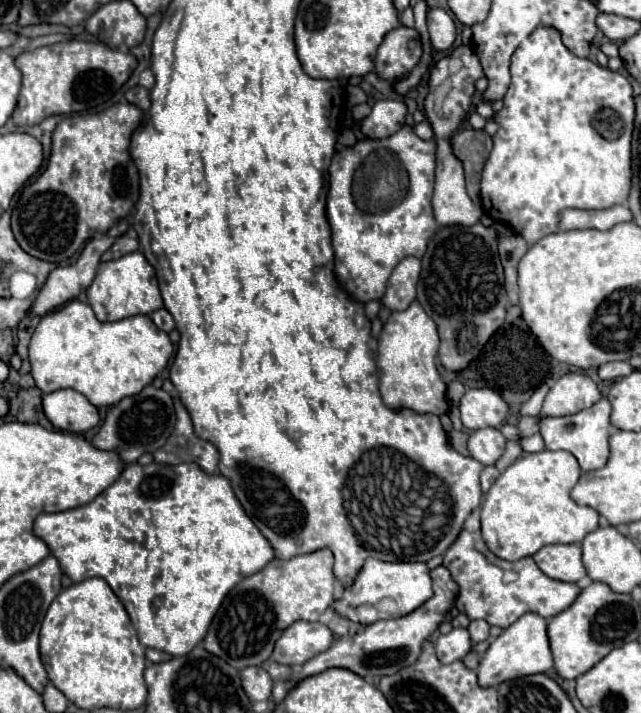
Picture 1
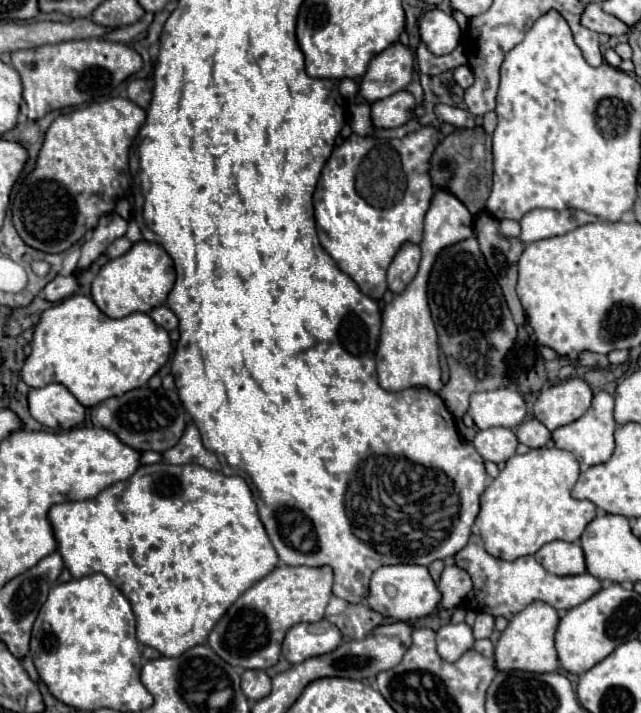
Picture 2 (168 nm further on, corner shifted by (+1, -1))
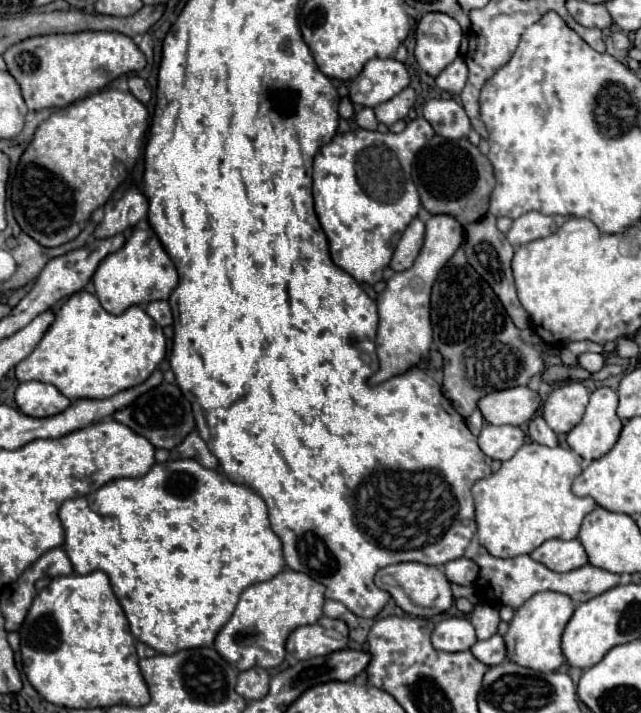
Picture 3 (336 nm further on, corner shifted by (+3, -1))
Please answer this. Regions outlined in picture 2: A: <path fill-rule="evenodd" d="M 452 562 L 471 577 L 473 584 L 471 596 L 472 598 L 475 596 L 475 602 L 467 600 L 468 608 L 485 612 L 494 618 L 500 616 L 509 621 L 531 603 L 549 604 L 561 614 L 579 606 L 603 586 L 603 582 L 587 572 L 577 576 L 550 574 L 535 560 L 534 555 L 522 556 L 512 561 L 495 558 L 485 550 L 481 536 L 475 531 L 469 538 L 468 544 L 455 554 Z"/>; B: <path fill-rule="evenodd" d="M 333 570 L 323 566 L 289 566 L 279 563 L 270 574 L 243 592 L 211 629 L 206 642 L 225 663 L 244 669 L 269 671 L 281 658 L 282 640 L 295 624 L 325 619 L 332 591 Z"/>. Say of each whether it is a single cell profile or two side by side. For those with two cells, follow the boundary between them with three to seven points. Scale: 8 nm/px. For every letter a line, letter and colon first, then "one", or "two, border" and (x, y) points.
A: one
B: one

